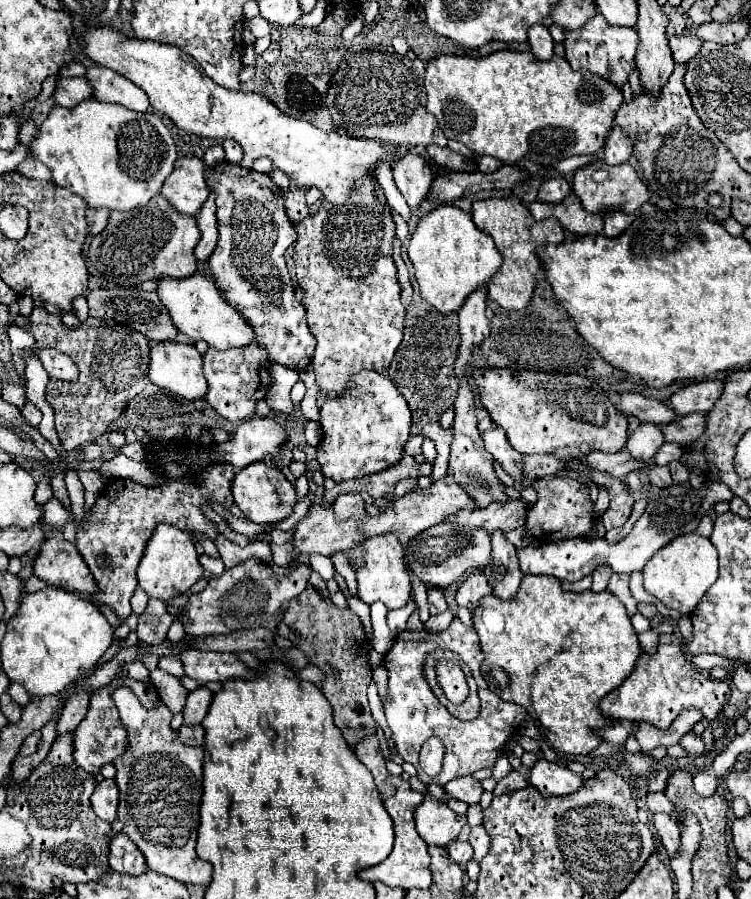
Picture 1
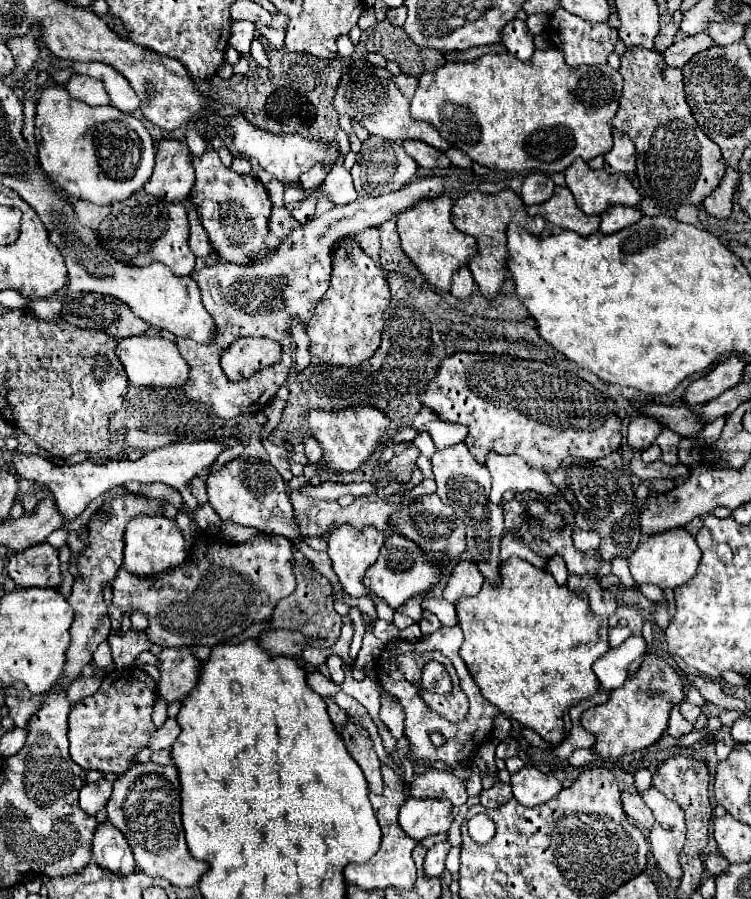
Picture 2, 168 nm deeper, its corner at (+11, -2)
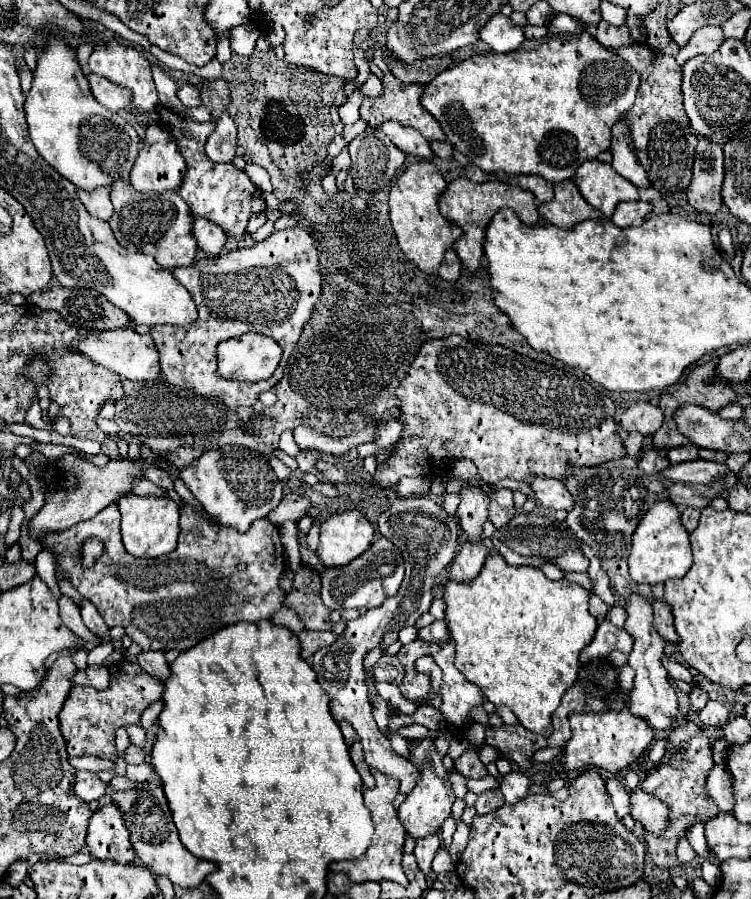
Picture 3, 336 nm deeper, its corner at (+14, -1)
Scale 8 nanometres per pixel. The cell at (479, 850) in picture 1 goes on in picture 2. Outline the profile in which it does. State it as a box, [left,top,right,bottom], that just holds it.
[446,847,460,873]

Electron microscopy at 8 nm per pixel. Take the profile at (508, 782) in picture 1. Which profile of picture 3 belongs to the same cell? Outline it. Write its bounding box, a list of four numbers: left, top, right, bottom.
[475,788,505,814]

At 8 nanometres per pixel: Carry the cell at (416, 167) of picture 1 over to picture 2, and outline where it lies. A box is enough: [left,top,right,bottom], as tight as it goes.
[350,137,418,195]

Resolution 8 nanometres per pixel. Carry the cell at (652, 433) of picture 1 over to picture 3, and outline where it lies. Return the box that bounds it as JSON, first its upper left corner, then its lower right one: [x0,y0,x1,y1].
[621,402,663,436]

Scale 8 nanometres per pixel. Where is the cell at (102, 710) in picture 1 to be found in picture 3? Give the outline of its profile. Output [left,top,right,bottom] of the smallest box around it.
[59,660,163,760]

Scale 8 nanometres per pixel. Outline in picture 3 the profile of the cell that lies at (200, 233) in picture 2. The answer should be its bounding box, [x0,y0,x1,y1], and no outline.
[193,218,227,254]

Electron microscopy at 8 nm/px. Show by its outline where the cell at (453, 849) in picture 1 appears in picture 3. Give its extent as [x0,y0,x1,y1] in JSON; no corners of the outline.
[415,834,441,876]

